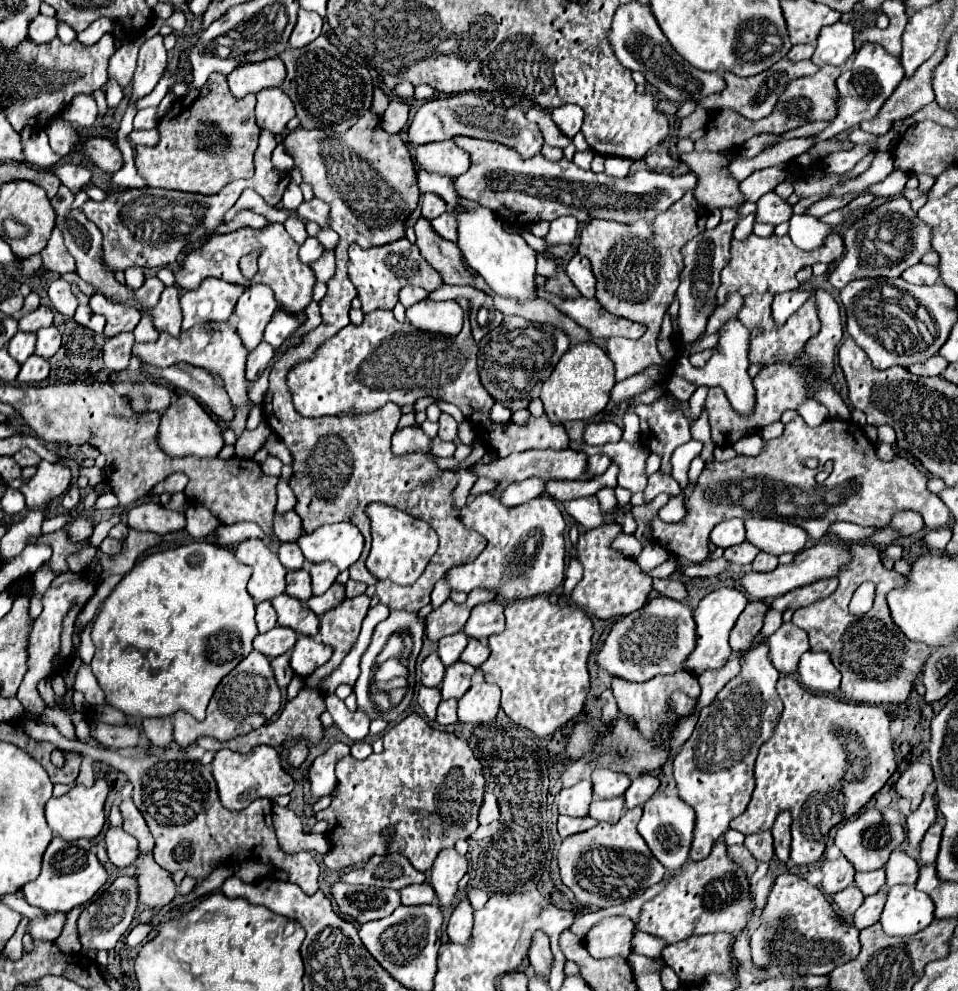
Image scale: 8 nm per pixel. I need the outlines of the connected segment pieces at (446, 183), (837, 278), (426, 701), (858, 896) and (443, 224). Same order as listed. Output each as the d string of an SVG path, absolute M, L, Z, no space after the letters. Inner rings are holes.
M420 169L416 175L418 175L418 187L420 187L422 193L436 193L436 195L440 195L448 203L448 209L454 209L456 205L460 205L458 193L454 191L452 179L436 175L436 173L428 173L424 169Z
M898 197L876 207L846 229L844 245L844 257L828 275L828 281L836 289L842 289L852 279L862 277L900 277L904 269L916 265L930 249L930 235L928 227L924 227L924 223L920 223L916 213L910 209L910 201L906 197Z
M420 687L420 691L418 691L418 703L420 703L420 707L424 709L424 713L426 713L426 717L430 721L434 721L436 709L438 709L440 701L442 701L442 695L440 695L440 689L438 687L434 687L434 689Z
M850 885L850 887L842 889L842 891L838 891L834 895L834 901L844 913L854 913L864 903L864 895L856 885Z
M446 211L444 215L440 215L438 219L432 219L432 227L436 229L438 235L442 235L444 239L450 239L450 241L456 241L456 219L458 215L452 215L450 211Z

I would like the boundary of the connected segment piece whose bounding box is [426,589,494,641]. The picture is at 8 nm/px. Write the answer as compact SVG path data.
M476 589L472 593L468 593L468 601L462 605L456 605L454 601L446 601L440 609L434 609L428 617L426 617L426 635L430 641L440 641L446 635L458 633L462 631L462 627L466 625L470 611L480 605L480 603L488 603L492 601L494 595L492 591L484 591L484 589Z

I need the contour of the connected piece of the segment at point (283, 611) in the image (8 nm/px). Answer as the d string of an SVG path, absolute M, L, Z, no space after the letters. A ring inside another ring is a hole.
M282 593L272 599L272 605L278 613L278 625L290 627L300 635L314 637L318 633L318 617L308 611L306 603L302 603L300 599L292 599L290 595Z

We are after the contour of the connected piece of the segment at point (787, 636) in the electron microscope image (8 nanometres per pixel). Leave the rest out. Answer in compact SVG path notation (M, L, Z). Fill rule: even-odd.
M784 623L770 639L770 659L780 675L792 675L798 667L800 657L810 649L808 635L794 623Z

